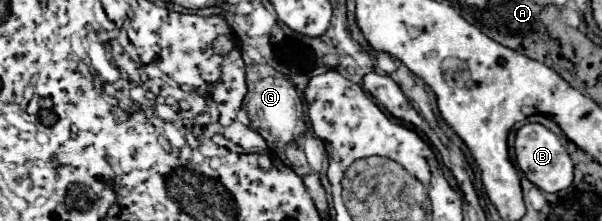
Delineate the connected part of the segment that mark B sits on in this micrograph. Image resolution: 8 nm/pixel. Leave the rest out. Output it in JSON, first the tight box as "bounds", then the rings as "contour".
{"bounds":[514,124,574,192],"contour":[[[526,124],[516,132],[516,142],[514,142],[514,152],[516,152],[516,164],[518,168],[526,174],[526,178],[536,184],[544,192],[560,192],[572,184],[572,170],[574,164],[558,140],[554,132],[544,128],[542,124]]]}

